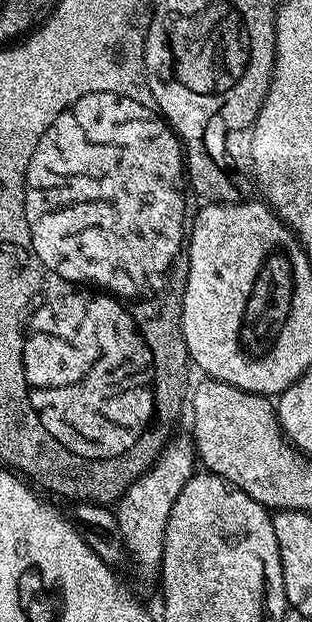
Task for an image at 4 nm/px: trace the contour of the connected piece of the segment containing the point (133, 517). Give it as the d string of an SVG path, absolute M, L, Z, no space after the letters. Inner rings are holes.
M186 435L185 437L177 436L168 439L167 445L164 446L159 457L151 463L148 472L138 476L123 491L123 495L119 497L113 508L115 521L123 539L123 551L129 560L131 556L136 570L143 576L155 578L160 575L169 512L173 509L173 504L177 501L182 487L197 472L197 455L194 444Z

